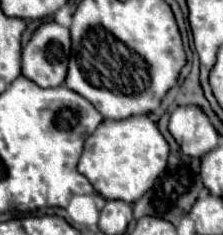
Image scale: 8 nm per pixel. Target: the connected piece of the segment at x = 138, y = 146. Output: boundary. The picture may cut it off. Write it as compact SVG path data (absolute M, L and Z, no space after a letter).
M135 115L123 121L105 119L85 141L85 149L79 159L79 173L89 179L95 193L103 199L135 203L153 187L155 179L167 165L167 157L169 145L147 115Z

